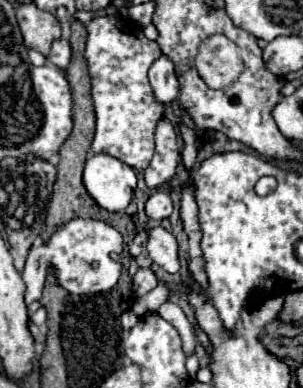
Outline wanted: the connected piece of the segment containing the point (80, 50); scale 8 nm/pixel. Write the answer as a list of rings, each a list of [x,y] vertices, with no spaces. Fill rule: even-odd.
[[[72,20],[72,36],[70,36],[70,46],[72,46],[72,62],[68,66],[68,82],[72,88],[72,98],[74,98],[74,128],[72,134],[68,136],[68,140],[64,142],[64,146],[60,148],[60,162],[58,162],[58,176],[54,182],[54,190],[52,190],[52,200],[50,200],[50,208],[48,208],[48,216],[44,222],[44,230],[42,230],[42,238],[48,240],[54,232],[54,228],[58,228],[60,224],[64,224],[70,218],[92,218],[92,220],[102,220],[108,222],[112,228],[116,228],[126,242],[132,242],[132,238],[138,234],[136,232],[136,224],[134,220],[126,214],[126,212],[106,212],[102,210],[92,196],[86,192],[84,182],[82,182],[82,170],[84,170],[84,162],[86,162],[86,154],[90,150],[92,144],[92,136],[94,136],[94,128],[96,128],[96,112],[94,112],[94,102],[92,102],[92,86],[90,86],[90,74],[88,74],[88,64],[84,58],[84,46],[86,46],[86,26],[80,20]]]

